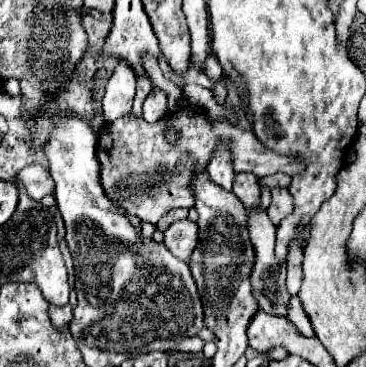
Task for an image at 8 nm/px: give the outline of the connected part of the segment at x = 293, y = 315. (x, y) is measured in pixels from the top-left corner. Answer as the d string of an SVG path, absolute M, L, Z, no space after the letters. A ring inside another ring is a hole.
M291 297L291 301L289 301L287 319L297 327L297 331L301 331L301 335L315 337L315 331L313 331L311 323L309 323L309 317L305 315L305 311L303 311L303 307L301 307L301 303L299 303L297 297Z

